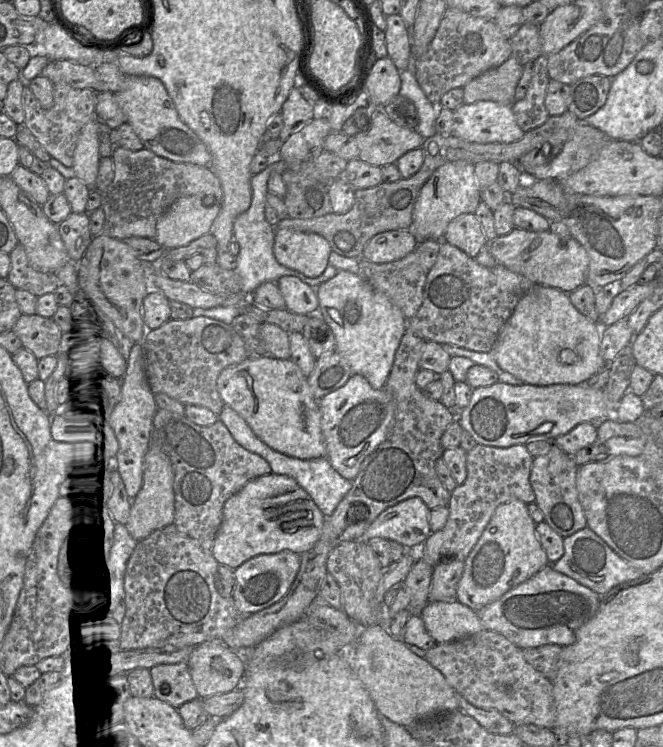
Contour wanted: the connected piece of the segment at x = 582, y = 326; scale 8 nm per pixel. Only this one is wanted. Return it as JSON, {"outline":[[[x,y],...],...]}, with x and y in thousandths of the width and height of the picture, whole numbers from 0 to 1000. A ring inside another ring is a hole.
{"outline":[[[805,380],[780,406],[741,473],[757,495],[790,514],[872,515],[919,487],[906,475],[906,443],[903,432],[893,431],[866,411],[858,394],[834,384]]]}

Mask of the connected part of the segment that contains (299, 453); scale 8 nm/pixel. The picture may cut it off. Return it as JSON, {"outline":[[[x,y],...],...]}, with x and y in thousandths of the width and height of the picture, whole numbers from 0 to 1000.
{"outline":[[[377,477],[367,485],[333,497],[327,506],[327,522],[339,542],[354,549],[373,565],[386,584],[410,601],[456,616],[492,612],[480,537],[471,527],[463,505],[437,479]]]}

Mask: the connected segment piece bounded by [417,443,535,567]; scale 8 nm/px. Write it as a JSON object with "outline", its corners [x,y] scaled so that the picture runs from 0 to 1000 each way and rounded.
{"outline":[[[719,593],[703,608],[701,644],[680,659],[671,704],[649,715],[630,735],[629,746],[635,746],[650,759],[679,747],[700,751],[754,675],[771,669],[793,675],[805,672],[807,661],[798,644],[804,614],[792,596],[750,600]]]}

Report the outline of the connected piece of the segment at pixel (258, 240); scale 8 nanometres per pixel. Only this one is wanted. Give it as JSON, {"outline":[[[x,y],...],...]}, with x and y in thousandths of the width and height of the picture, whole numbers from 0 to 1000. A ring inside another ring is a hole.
{"outline":[[[416,210],[412,217],[395,230],[392,230],[388,234],[380,236],[379,238],[379,257],[380,257],[380,268],[379,274],[376,280],[365,286],[362,286],[353,296],[351,300],[351,321],[354,321],[360,328],[360,339],[356,344],[356,359],[353,360],[363,371],[363,392],[368,395],[379,395],[379,392],[394,380],[400,378],[412,378],[416,379],[424,371],[427,369],[445,369],[451,372],[456,378],[465,380],[471,386],[477,387],[478,384],[492,378],[493,375],[502,372],[508,365],[510,361],[502,357],[501,355],[495,355],[489,364],[477,371],[477,372],[466,372],[457,368],[456,365],[436,360],[424,353],[419,352],[416,348],[413,339],[412,339],[412,327],[413,327],[413,304],[404,300],[404,297],[400,293],[400,276],[403,273],[401,270],[401,262],[404,258],[403,253],[403,245],[407,234],[410,232],[421,232],[427,233],[434,226],[434,221],[431,217],[428,217],[422,210]]]}

